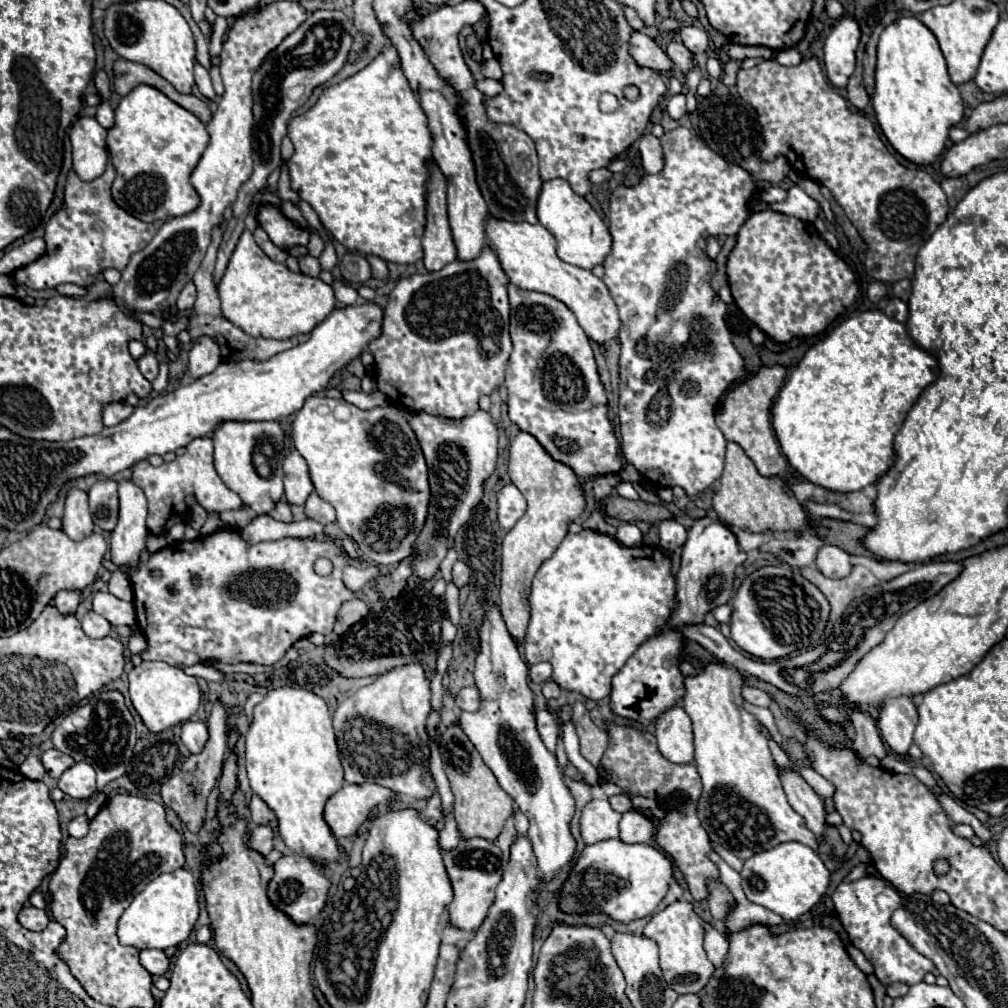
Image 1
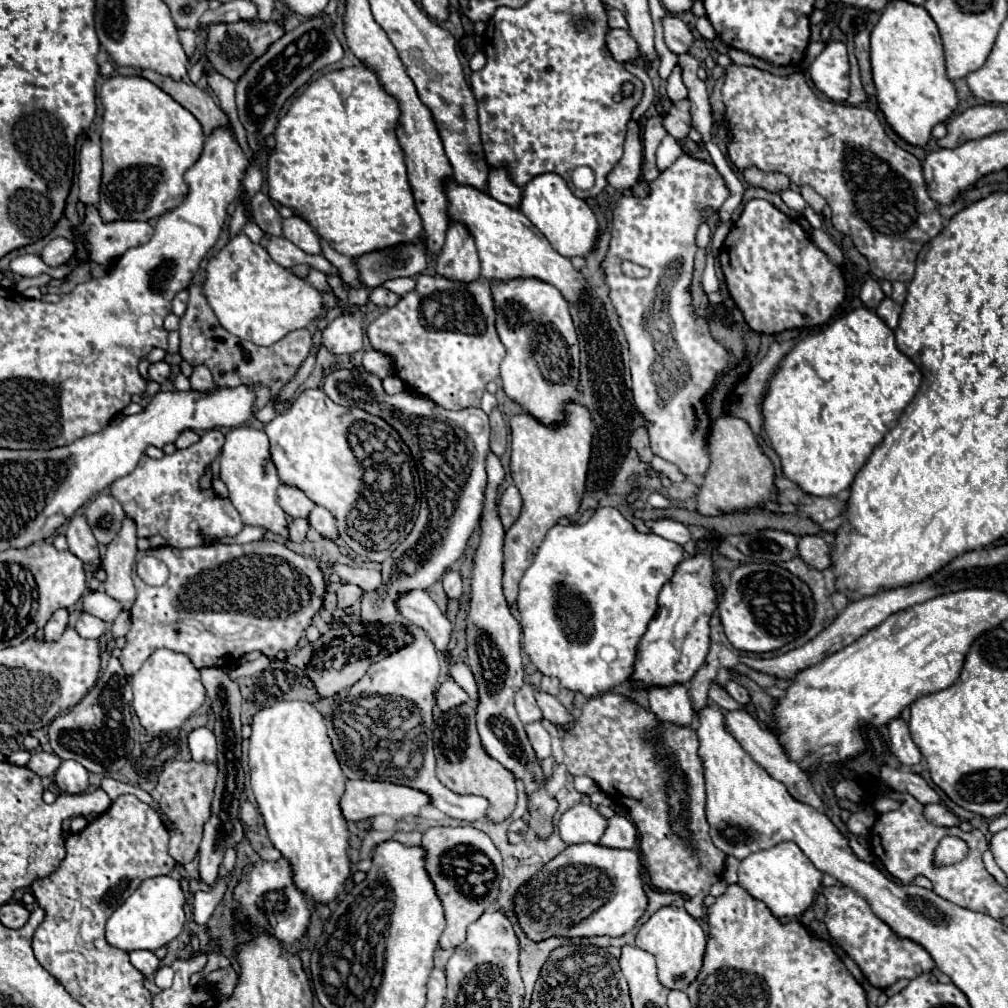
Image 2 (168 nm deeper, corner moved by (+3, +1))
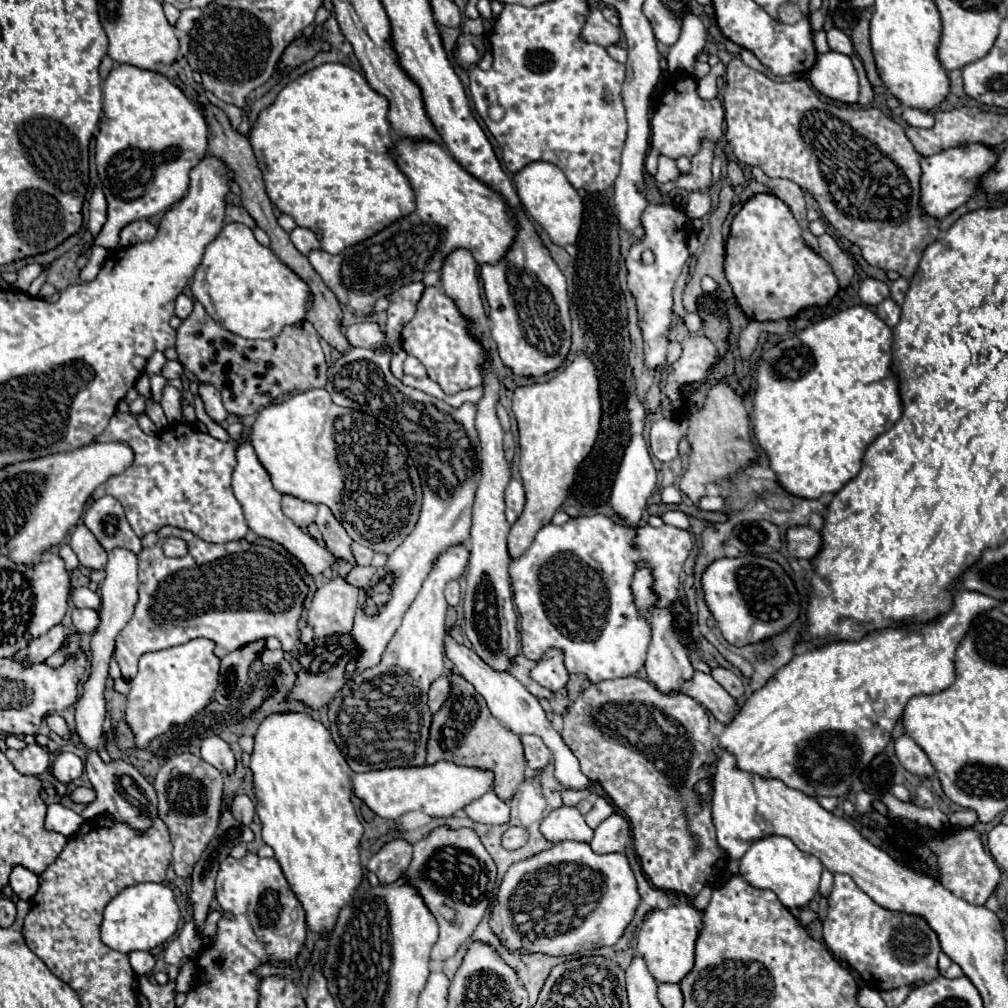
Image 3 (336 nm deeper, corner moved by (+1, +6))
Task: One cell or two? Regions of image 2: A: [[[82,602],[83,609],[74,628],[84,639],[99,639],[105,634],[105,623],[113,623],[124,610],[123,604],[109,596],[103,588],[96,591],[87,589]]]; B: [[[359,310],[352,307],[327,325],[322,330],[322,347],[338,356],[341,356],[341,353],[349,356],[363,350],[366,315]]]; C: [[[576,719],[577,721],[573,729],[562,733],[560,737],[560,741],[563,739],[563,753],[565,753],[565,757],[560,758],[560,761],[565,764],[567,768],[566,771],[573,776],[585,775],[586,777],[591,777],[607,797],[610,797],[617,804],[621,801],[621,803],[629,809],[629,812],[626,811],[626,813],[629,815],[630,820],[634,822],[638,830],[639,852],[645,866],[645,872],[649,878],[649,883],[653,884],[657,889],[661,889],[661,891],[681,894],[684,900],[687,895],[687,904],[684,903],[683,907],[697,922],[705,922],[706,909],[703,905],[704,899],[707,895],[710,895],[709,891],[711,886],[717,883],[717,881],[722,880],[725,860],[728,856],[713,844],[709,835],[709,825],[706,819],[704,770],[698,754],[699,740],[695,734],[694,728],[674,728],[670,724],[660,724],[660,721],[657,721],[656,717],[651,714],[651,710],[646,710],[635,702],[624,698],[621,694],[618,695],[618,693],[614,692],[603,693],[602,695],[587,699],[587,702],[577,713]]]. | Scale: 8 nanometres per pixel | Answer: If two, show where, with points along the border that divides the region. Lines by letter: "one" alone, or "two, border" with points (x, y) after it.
A: two, border (81, 612), (89, 612), (105, 622)
B: one
C: one

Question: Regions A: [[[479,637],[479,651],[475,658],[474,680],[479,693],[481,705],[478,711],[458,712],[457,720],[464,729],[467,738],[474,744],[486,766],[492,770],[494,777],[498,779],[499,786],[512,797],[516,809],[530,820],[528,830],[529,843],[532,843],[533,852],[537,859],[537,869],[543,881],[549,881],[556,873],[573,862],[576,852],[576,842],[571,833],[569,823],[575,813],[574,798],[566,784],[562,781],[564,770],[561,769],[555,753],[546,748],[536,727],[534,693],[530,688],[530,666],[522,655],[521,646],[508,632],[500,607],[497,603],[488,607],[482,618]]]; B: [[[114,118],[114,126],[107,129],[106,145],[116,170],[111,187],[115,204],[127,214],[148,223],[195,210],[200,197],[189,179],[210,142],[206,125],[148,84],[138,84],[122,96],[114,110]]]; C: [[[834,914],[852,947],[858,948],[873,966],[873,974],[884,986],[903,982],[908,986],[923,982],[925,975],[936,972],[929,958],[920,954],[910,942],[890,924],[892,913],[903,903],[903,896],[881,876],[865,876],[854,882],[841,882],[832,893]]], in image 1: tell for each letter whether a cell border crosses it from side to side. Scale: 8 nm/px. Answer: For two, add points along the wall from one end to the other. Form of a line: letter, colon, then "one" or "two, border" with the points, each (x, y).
A: one
B: one
C: one

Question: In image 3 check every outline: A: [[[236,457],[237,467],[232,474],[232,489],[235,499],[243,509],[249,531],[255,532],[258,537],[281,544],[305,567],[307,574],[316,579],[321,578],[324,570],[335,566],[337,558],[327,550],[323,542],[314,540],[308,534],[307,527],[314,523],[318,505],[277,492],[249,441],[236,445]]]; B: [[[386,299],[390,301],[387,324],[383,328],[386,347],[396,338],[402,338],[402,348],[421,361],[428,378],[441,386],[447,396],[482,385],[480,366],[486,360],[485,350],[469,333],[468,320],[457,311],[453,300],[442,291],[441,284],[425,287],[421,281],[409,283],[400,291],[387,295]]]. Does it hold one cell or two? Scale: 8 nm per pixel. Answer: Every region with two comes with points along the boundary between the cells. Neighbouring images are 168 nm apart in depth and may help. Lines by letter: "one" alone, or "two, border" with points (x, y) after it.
A: two, border (282, 495), (282, 511), (298, 527), (306, 531)
B: two, border (425, 287), (420, 295), (420, 299), (416, 303), (414, 316), (402, 328), (400, 336)

